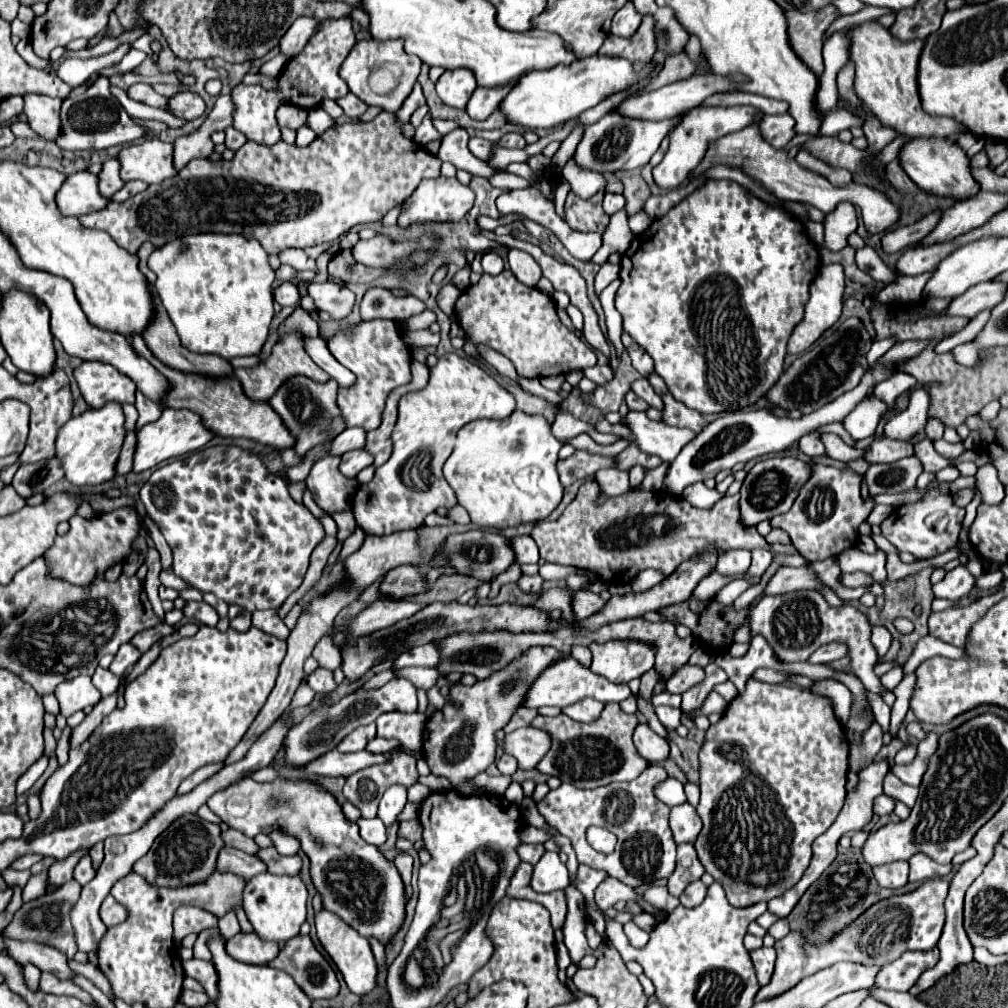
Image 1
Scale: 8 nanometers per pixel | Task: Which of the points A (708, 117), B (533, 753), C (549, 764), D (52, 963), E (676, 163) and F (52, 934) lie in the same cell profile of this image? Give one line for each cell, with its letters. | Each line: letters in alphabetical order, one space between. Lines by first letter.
A E
B
C
D
F

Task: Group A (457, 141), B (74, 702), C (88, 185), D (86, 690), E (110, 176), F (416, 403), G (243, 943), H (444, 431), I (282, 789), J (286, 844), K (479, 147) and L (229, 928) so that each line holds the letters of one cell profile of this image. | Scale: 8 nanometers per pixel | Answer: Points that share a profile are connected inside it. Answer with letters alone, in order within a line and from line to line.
A
B D
C
E
F H
G
I
J
K
L

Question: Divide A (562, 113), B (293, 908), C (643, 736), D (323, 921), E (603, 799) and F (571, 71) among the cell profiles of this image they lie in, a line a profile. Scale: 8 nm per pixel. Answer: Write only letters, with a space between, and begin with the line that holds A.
A F
B
C
D
E

